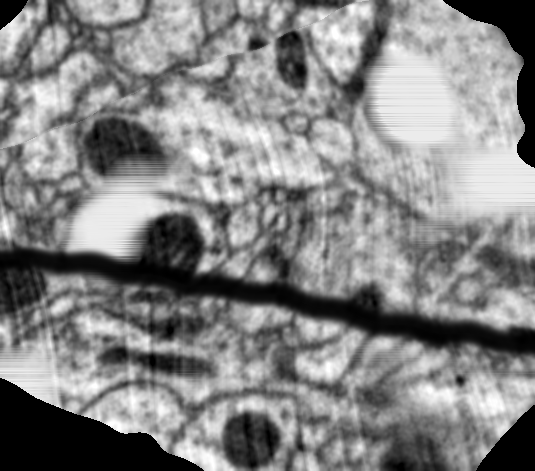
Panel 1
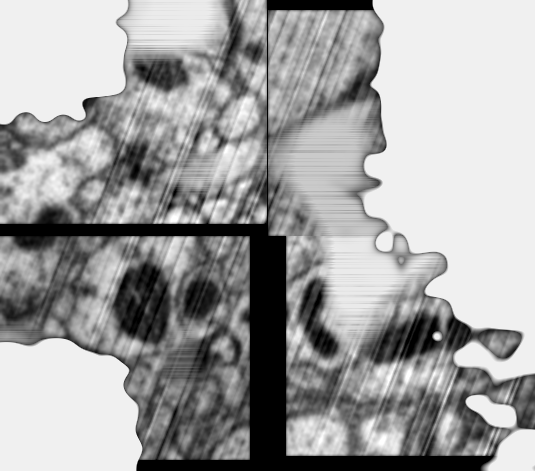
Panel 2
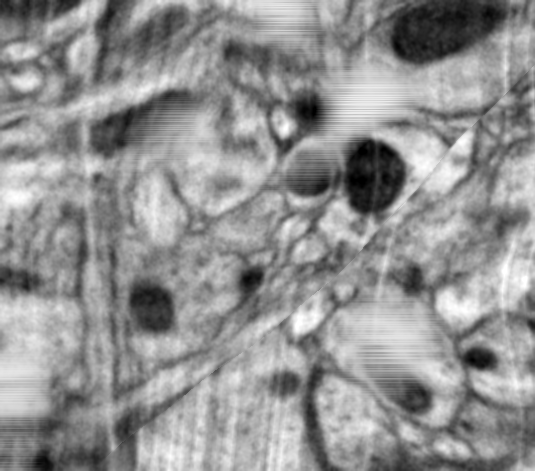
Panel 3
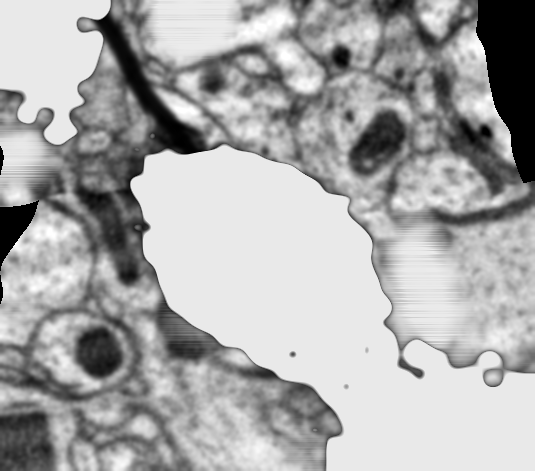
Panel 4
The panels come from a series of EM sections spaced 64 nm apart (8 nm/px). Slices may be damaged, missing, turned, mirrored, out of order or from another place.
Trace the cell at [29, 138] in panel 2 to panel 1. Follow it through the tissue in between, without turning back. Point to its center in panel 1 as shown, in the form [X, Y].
[172, 28]

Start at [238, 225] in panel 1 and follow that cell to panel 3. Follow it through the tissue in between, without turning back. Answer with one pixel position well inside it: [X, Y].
[311, 250]

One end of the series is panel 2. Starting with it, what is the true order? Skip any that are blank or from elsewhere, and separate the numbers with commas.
2, 3, 4, 1

